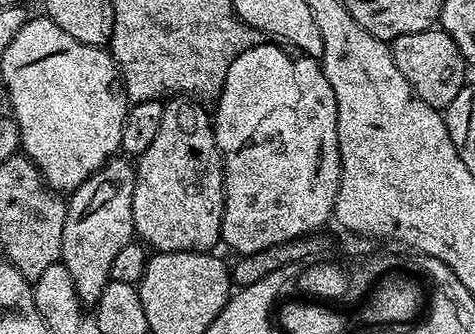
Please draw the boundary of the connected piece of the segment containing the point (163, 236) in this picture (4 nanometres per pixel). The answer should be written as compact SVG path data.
M177 95L164 102L163 119L159 123L159 132L151 147L141 154L136 162L136 177L134 179L134 231L135 234L150 250L159 253L174 253L175 251L191 251L192 253L208 253L214 248L213 244L221 241L221 224L223 223L223 207L225 206L225 171L223 154L217 147L217 135L213 131L213 121L205 114L206 106L190 99L185 95Z

